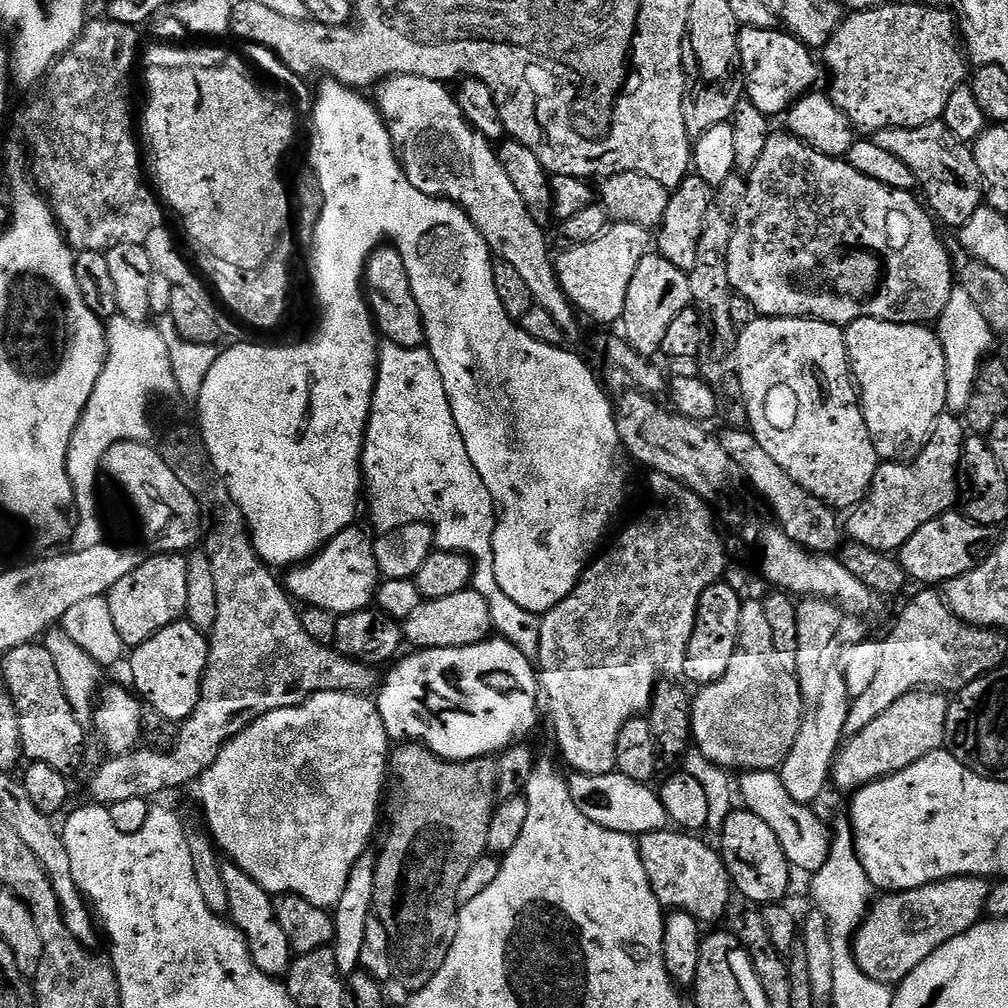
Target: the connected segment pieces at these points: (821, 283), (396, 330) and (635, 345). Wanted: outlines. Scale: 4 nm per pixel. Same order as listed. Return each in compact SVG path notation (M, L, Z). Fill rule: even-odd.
M787 130L773 131L766 142L766 150L762 150L762 158L758 158L758 166L747 173L748 193L744 199L744 207L736 216L736 229L734 238L730 238L730 248L727 250L727 273L730 277L732 291L737 296L746 298L750 306L761 317L766 316L799 316L805 320L821 320L827 324L839 324L847 326L862 318L874 318L885 320L895 324L922 324L925 326L936 322L946 304L950 300L954 287L954 260L948 257L948 248L940 241L936 233L938 224L930 215L929 209L919 199L915 200L912 192L894 190L890 186L882 186L882 182L874 182L874 178L866 178L866 174L858 174L854 166L850 166L847 159L827 156L818 150L802 143L797 136ZM808 268L808 294L792 296L786 292L786 284L782 280L788 280L786 276L798 270Z
M381 246L372 253L368 264L364 267L364 283L368 307L372 310L372 319L376 321L379 335L387 343L397 344L403 348L425 347L422 310L414 298L406 262L395 246Z
M649 254L638 262L638 270L634 270L634 278L630 278L630 290L626 290L626 306L620 315L619 323L624 324L623 339L633 348L639 356L652 358L660 352L662 342L666 339L666 330L674 323L677 314L682 314L682 310L693 307L692 291L688 281L689 273L678 270L674 262L670 262L666 257L659 254Z

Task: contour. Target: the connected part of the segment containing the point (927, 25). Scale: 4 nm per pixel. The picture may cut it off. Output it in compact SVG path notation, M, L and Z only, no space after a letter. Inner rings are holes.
M885 2L881 8L865 8L853 11L845 15L844 20L836 27L836 33L830 38L830 42L822 49L822 64L828 67L828 72L832 75L832 88L830 95L834 106L850 118L853 128L860 134L875 134L887 128L921 128L927 124L937 123L943 117L946 110L946 102L950 102L950 94L958 90L958 86L965 83L970 76L970 61L966 55L966 49L962 43L962 37L958 31L958 20L949 9L934 8L931 3L924 4L892 4Z

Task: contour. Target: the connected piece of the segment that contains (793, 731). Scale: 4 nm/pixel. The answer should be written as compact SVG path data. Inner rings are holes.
M745 599L740 605L740 633L734 658L730 658L726 674L718 682L703 685L691 701L694 748L710 762L725 770L740 768L741 773L770 772L779 769L794 750L800 728L804 725L804 696L795 671L789 665L787 668L784 660L774 646L774 634L770 634L763 599Z

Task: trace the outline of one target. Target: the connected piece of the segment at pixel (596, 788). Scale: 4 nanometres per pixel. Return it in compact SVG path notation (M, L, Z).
M607 772L601 776L573 775L568 780L568 789L574 798L574 806L598 826L639 838L644 832L657 832L669 823L666 810L659 795L649 785L639 784L620 772Z

